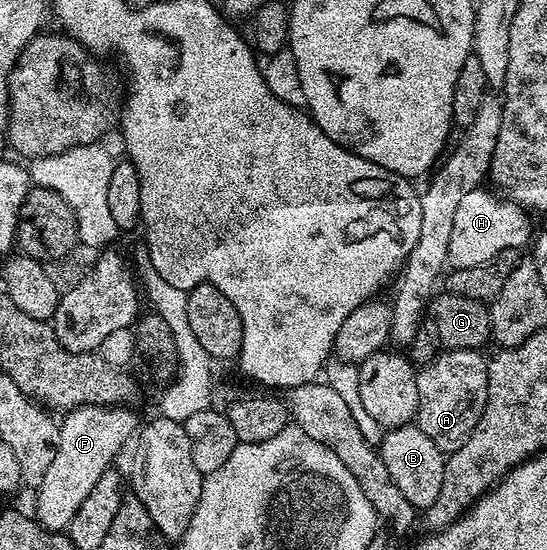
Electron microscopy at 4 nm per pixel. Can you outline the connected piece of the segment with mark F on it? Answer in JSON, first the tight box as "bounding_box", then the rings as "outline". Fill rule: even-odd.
{"bounding_box":[33,405,139,532],"outline":[[[83,405],[82,408],[76,408],[73,411],[66,411],[64,413],[63,418],[65,418],[65,421],[60,421],[59,424],[59,450],[55,452],[55,459],[51,462],[51,467],[47,470],[45,476],[43,476],[42,482],[35,492],[35,494],[37,494],[37,502],[33,512],[37,523],[41,525],[42,528],[47,529],[49,532],[62,532],[68,529],[71,519],[75,516],[76,510],[79,510],[79,506],[83,504],[84,498],[87,498],[92,487],[95,486],[95,483],[97,483],[99,478],[102,477],[102,474],[104,474],[109,468],[114,467],[115,461],[113,461],[113,459],[120,454],[121,447],[123,447],[129,439],[130,443],[130,441],[138,435],[139,423],[137,424],[137,416],[131,409],[133,408],[129,406],[105,407],[103,405]]]}

